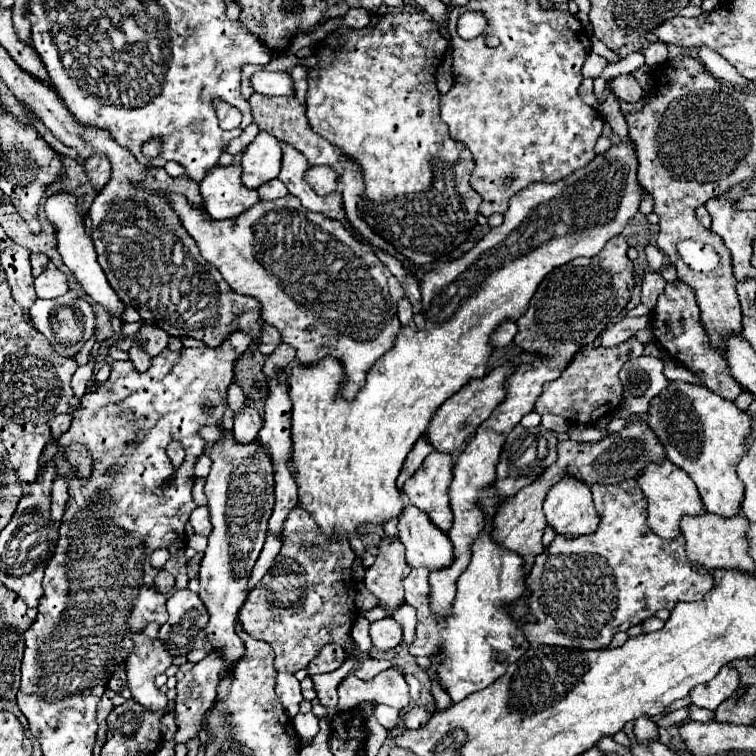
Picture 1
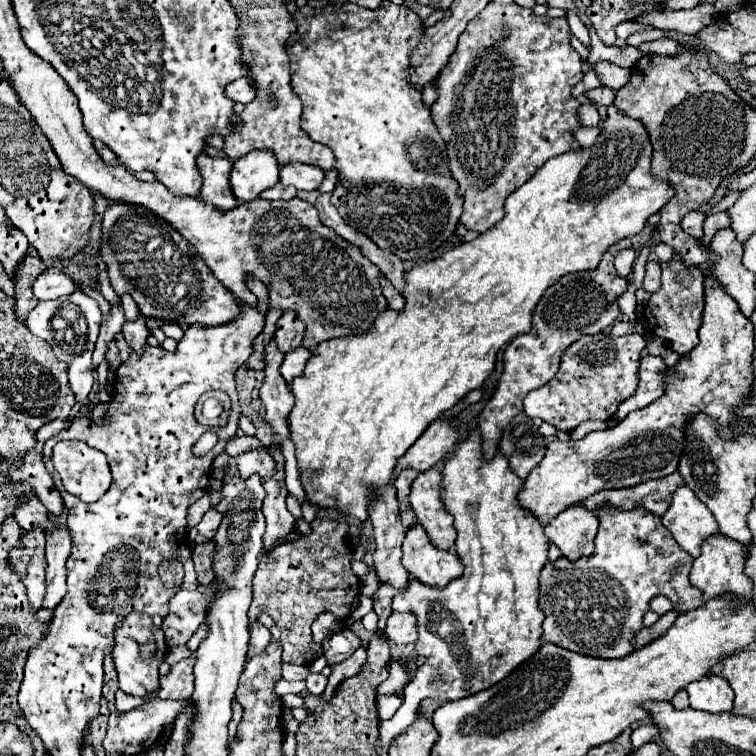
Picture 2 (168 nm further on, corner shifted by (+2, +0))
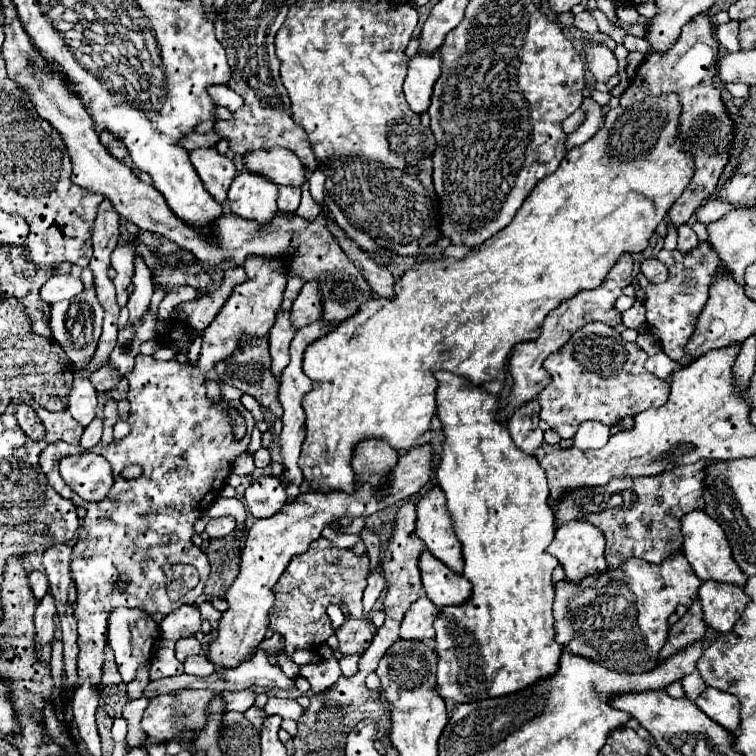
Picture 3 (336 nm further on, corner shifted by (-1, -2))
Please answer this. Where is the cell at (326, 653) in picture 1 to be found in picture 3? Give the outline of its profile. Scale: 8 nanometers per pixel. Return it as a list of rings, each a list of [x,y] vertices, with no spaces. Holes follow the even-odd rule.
[[[348,617],[344,625],[336,631],[338,649],[342,655],[362,655],[364,649],[370,645],[376,627],[368,619],[352,619]]]

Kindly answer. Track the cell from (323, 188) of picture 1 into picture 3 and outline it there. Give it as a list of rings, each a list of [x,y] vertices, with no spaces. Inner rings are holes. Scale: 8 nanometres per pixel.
[[[270,149],[262,153],[250,153],[244,157],[246,169],[270,177],[276,185],[302,185],[306,183],[308,169],[288,149]]]

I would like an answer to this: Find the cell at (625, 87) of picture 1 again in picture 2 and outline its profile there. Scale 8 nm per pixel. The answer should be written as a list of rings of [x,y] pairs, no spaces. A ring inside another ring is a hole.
[[[597,61],[593,65],[593,71],[595,71],[595,75],[601,79],[601,83],[605,87],[611,87],[615,91],[621,89],[621,87],[625,87],[627,81],[629,81],[629,77],[631,77],[629,69],[623,69],[619,65],[611,63],[611,61]]]

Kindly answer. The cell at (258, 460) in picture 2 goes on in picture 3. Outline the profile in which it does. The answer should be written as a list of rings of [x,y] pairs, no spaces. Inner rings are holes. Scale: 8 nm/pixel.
[[[262,475],[248,485],[248,489],[244,493],[244,499],[246,499],[248,511],[256,519],[264,519],[264,517],[270,517],[270,515],[278,513],[284,507],[286,491],[284,491],[278,477]]]

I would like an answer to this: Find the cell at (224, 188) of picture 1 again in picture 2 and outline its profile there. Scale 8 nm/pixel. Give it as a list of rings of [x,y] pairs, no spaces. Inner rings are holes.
[[[201,153],[197,157],[197,167],[199,167],[201,177],[203,177],[201,199],[205,203],[211,203],[221,211],[227,211],[227,209],[239,205],[231,193],[231,187],[229,187],[229,173],[233,167],[231,159],[209,157],[209,155]]]

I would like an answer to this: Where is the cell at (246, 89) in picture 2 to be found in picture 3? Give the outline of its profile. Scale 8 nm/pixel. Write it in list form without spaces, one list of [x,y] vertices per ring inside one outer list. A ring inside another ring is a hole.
[[[216,85],[214,89],[210,89],[210,95],[214,97],[216,105],[228,107],[230,111],[236,111],[236,109],[242,107],[242,97],[236,91],[228,89],[226,85]]]

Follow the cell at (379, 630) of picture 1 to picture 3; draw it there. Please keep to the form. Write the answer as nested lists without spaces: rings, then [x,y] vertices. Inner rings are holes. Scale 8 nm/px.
[[[422,597],[410,605],[406,611],[402,625],[400,625],[400,639],[404,641],[424,641],[434,637],[434,617],[438,615],[438,609],[432,605],[428,597]]]

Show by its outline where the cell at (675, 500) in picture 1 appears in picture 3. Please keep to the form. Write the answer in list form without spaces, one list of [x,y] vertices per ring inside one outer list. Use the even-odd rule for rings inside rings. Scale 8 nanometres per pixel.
[[[694,509],[682,515],[680,523],[682,523],[682,537],[684,537],[684,555],[688,557],[688,563],[692,565],[696,575],[702,577],[702,581],[712,579],[712,581],[724,581],[724,583],[734,583],[734,585],[746,583],[748,577],[732,561],[732,549],[728,545],[728,539],[722,527],[712,517],[708,517],[704,511]]]

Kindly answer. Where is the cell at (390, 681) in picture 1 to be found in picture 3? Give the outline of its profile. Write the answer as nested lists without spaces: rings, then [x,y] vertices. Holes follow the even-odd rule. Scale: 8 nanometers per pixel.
[[[300,650],[294,653],[292,660],[301,666],[309,663],[319,663],[320,657],[315,652],[312,653],[312,651]]]

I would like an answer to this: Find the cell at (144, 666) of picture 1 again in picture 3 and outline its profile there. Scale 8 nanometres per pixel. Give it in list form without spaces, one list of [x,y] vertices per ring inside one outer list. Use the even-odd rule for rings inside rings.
[[[126,607],[114,609],[114,613],[110,615],[110,621],[108,621],[108,645],[114,651],[116,665],[118,665],[118,671],[122,675],[124,683],[134,681],[134,677],[142,665],[150,667],[150,659],[156,649],[156,639],[158,639],[158,625],[146,611],[126,609]]]

